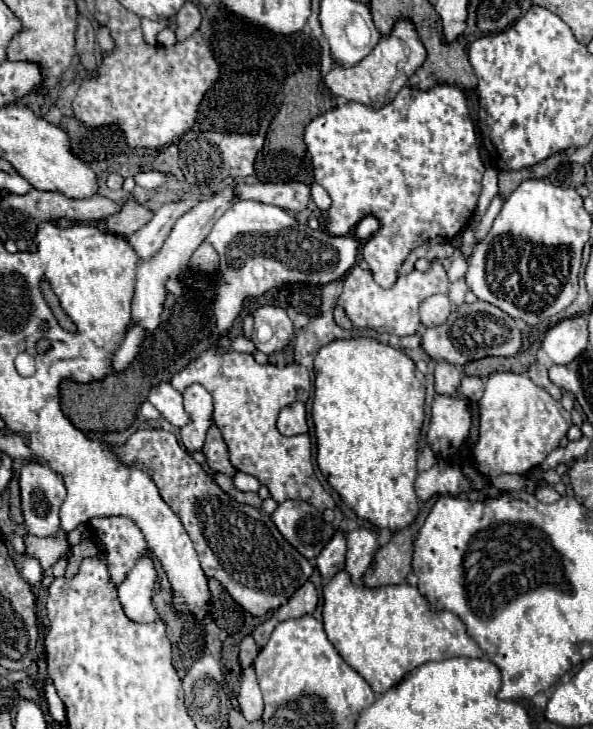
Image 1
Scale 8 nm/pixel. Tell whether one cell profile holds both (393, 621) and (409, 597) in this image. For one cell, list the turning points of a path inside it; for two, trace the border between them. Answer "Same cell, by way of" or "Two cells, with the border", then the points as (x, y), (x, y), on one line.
Same cell, by way of (399, 606)

